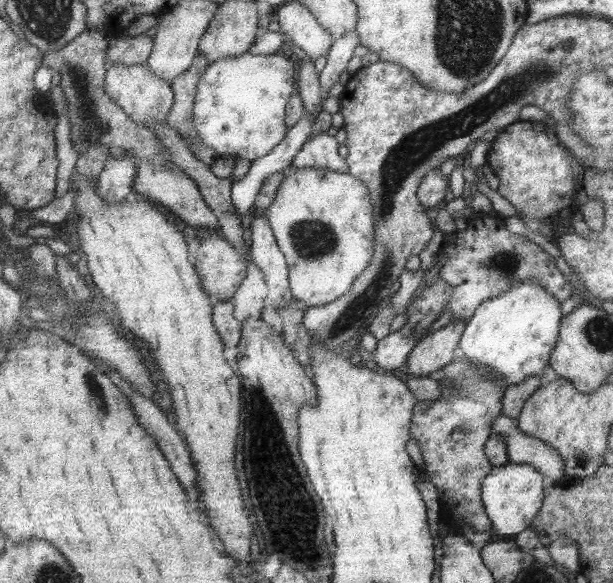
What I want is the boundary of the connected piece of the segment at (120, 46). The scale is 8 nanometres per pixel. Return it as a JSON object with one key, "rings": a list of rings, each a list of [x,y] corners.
{"rings":[[[141,34],[137,37],[111,38],[109,51],[107,51],[108,62],[119,62],[123,66],[143,64],[153,47],[153,39]]]}

